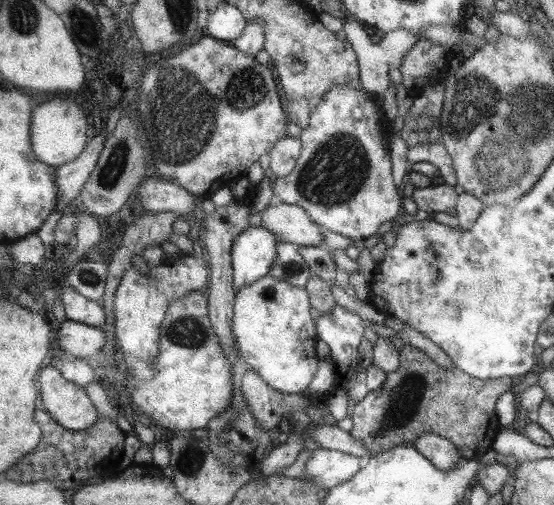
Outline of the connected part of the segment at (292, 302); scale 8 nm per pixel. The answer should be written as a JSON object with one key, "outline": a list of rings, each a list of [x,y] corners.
{"outline":[[[273,276],[257,279],[241,290],[236,291],[234,297],[233,334],[237,351],[243,360],[251,367],[269,387],[282,394],[299,394],[313,381],[314,371],[317,369],[317,359],[313,357],[315,335],[313,331],[313,317],[309,315],[309,302],[305,289],[294,287],[283,280],[275,280]]]}

